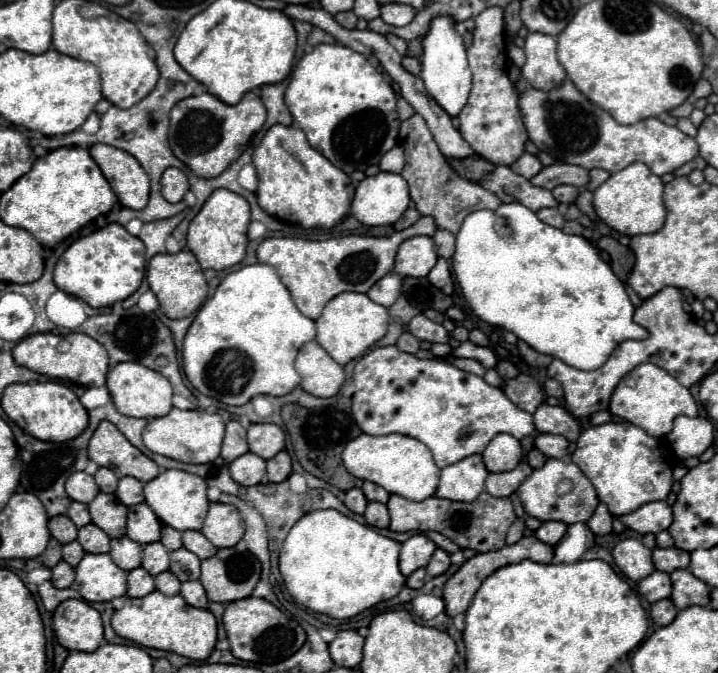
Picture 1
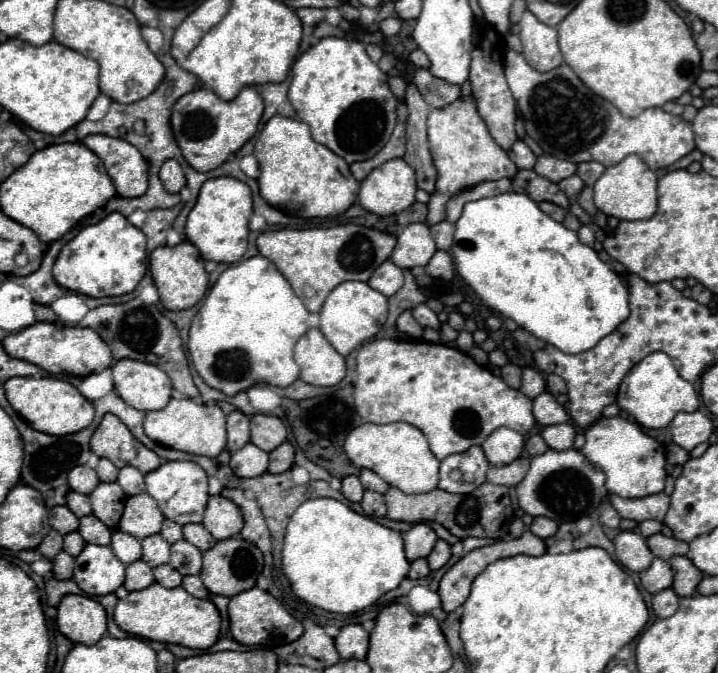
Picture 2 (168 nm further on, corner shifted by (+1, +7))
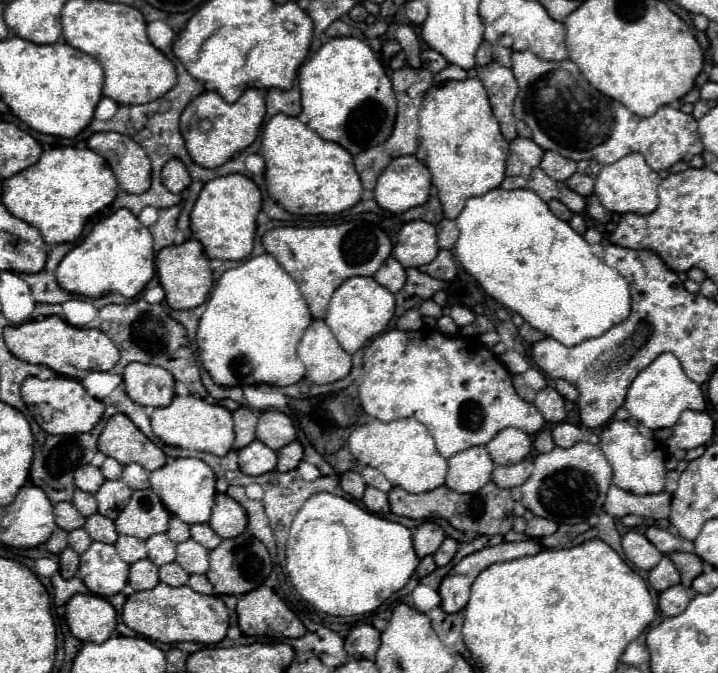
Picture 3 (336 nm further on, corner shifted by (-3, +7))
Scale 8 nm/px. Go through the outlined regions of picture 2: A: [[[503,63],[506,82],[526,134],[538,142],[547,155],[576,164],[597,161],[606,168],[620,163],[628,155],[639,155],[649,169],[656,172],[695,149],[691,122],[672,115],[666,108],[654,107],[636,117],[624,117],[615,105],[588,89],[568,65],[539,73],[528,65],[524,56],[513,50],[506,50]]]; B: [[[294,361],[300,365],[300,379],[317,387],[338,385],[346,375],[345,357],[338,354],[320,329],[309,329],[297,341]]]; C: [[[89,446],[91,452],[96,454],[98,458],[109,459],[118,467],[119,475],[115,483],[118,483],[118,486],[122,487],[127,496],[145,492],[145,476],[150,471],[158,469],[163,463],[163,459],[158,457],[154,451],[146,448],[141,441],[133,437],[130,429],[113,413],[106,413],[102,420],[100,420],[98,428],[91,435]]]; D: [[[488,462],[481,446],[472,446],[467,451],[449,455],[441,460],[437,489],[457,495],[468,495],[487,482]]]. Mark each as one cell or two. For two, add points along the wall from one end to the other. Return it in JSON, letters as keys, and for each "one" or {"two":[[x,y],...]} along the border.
{"A":"one","B":"one","C":{"two":[[119,470],[126,465],[135,466],[144,476]]},"D":"one"}

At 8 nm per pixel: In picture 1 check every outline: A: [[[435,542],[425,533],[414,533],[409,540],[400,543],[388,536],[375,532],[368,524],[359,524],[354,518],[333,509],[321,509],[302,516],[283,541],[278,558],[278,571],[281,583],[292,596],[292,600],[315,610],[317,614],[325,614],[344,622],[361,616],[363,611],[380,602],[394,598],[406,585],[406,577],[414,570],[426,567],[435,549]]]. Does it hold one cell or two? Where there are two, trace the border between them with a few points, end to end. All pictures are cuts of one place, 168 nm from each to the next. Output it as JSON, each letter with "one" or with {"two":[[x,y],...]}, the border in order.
{"A":{"two":[[401,543],[398,567],[405,577]]}}

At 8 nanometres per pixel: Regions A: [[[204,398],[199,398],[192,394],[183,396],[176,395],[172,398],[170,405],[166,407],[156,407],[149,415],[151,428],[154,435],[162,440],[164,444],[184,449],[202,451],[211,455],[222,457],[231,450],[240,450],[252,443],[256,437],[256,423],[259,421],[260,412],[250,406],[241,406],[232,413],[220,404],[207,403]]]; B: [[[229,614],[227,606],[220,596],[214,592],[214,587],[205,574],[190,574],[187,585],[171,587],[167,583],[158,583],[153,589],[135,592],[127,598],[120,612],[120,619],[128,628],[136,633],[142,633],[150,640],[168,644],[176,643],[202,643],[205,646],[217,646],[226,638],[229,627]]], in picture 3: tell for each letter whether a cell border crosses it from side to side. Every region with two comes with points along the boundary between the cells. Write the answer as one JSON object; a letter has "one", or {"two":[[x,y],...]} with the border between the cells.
{"A":{"two":[[233,413],[233,431],[234,448]]},"B":{"two":[[187,585],[198,592],[214,594]]}}

